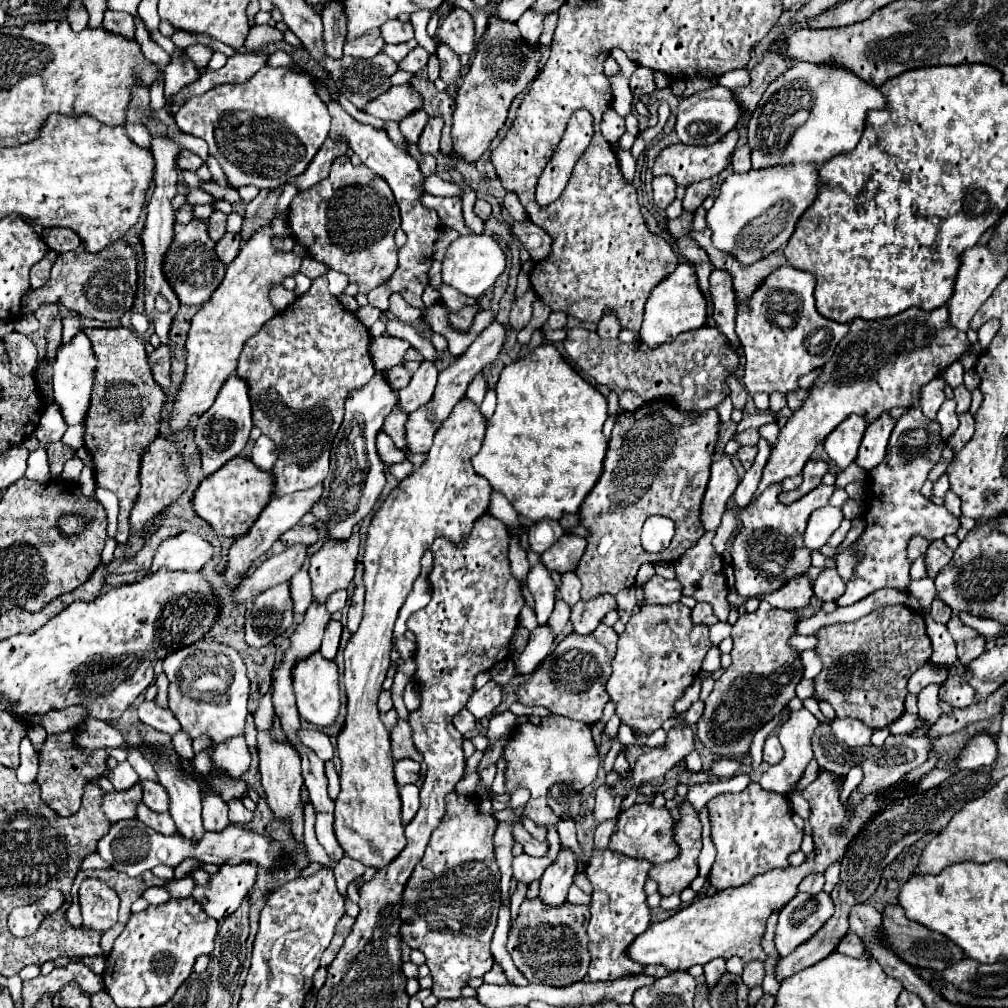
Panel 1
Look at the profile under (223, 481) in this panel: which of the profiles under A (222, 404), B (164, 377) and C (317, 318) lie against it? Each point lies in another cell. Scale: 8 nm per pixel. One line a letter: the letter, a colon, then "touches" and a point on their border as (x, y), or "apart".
A: touches (223, 465)
B: apart
C: touches (274, 482)

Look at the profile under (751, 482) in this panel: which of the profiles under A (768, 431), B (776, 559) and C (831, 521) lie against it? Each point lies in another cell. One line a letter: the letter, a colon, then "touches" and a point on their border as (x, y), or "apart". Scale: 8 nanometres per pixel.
A: touches (766, 441)
B: touches (749, 503)
C: apart

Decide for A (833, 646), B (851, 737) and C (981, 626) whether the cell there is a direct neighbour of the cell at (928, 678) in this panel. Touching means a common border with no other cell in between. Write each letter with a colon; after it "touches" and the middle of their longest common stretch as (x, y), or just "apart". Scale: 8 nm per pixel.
A: touches (912, 674)
B: apart
C: apart

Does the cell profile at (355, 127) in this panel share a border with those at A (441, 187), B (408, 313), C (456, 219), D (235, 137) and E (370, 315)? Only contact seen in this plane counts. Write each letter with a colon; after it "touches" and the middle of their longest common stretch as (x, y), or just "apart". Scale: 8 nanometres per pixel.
A: touches (422, 184)
B: touches (402, 297)
C: touches (432, 209)
D: touches (327, 108)
E: touches (374, 307)

